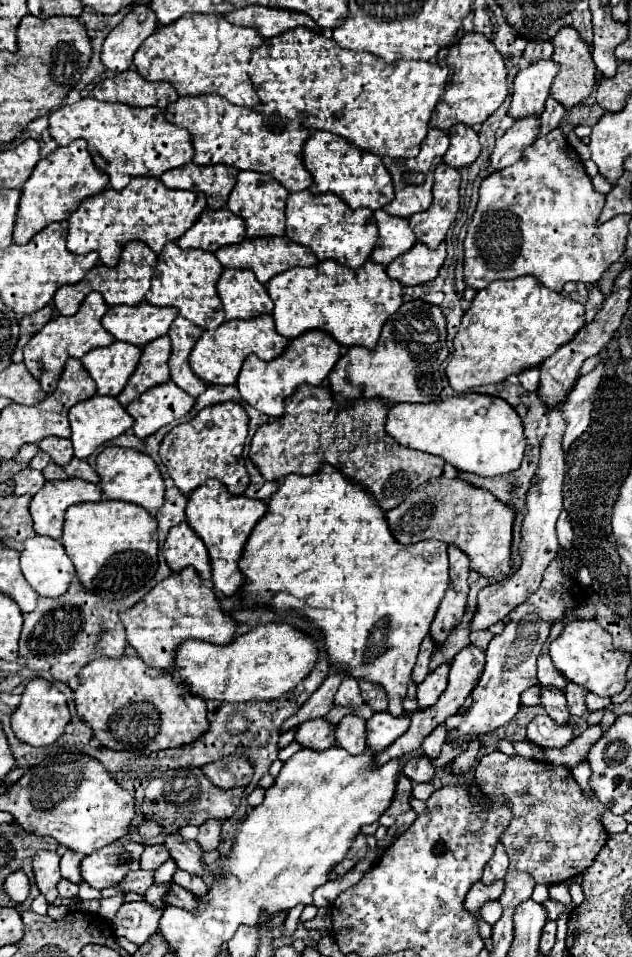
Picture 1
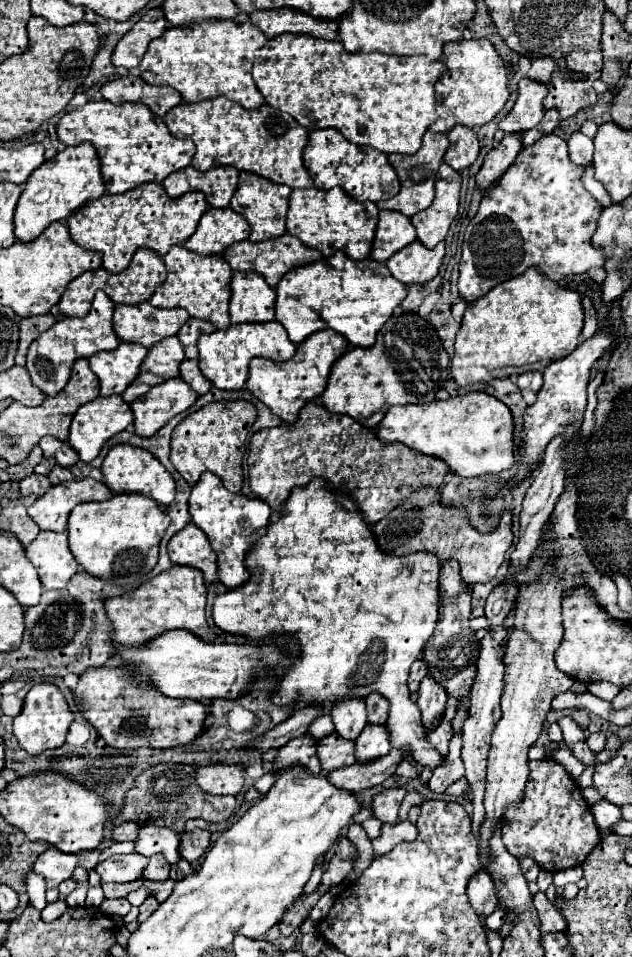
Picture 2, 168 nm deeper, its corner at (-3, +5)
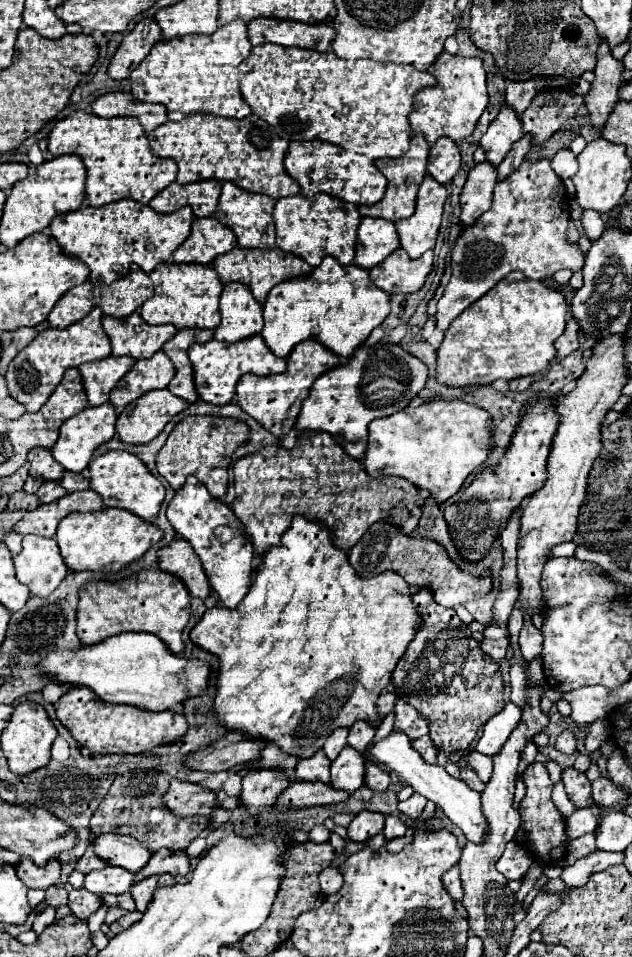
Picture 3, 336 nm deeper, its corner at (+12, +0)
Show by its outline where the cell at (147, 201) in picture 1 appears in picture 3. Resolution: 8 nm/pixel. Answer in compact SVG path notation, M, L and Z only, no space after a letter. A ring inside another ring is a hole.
M120 200L120 202L112 202L108 206L100 206L100 208L84 206L76 212L56 216L50 224L50 236L58 242L58 246L62 248L64 254L82 260L90 268L88 278L96 286L96 284L112 284L114 280L122 278L124 274L128 274L132 264L138 264L140 270L150 274L156 266L170 262L174 250L188 238L192 220L194 220L194 214L192 214L192 210L188 210L188 206L184 206L172 214L158 214L150 206L142 206L140 202Z

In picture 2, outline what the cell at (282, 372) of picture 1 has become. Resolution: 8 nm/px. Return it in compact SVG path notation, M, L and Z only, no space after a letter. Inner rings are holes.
M323 329L323 331L307 337L303 343L299 343L291 361L277 363L277 361L253 357L251 365L249 365L249 379L247 379L245 387L259 401L263 401L277 417L281 417L285 423L293 423L299 415L299 409L307 401L317 399L325 391L333 363L347 351L347 347L349 347L349 343L345 341L343 335L339 335L331 329Z

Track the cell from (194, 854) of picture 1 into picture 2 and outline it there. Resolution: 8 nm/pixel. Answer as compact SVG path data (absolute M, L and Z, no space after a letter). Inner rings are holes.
M145 825L139 831L139 837L135 841L135 851L151 857L155 853L163 853L169 863L181 861L181 837L183 833L177 833L169 827L155 827L155 825Z

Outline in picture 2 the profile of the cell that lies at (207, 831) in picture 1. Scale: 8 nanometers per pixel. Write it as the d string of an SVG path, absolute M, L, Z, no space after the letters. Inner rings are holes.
M209 829L189 831L189 833L183 835L181 855L183 855L183 859L187 859L189 863L191 863L191 861L197 861L199 857L205 855L205 851L209 849L209 845L211 845L211 831L209 831Z

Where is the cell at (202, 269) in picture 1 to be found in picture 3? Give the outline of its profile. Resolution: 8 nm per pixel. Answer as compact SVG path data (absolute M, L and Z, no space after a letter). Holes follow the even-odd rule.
M160 264L152 274L154 296L144 302L140 308L140 316L144 322L156 324L172 324L176 330L182 328L216 328L220 324L218 300L224 284L220 282L216 270L212 266L200 264Z

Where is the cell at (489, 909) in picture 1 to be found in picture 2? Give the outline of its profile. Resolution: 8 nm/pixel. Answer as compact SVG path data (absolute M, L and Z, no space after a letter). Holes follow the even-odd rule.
M497 909L495 913L491 913L487 919L485 919L485 925L491 929L491 931L497 931L501 929L501 925L505 923L505 913L501 909Z

